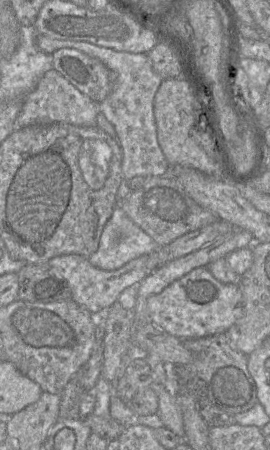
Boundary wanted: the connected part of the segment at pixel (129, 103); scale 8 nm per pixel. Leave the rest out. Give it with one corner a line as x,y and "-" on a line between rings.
43,34
37,35
36,45
48,54
61,48
77,49
99,59
113,72
112,90
99,103
99,110
116,131
117,142
122,150
124,180
131,180
136,176
157,177
169,173
170,165
159,145
154,117
154,97
163,79
154,71
147,53
116,51
89,42
53,39

